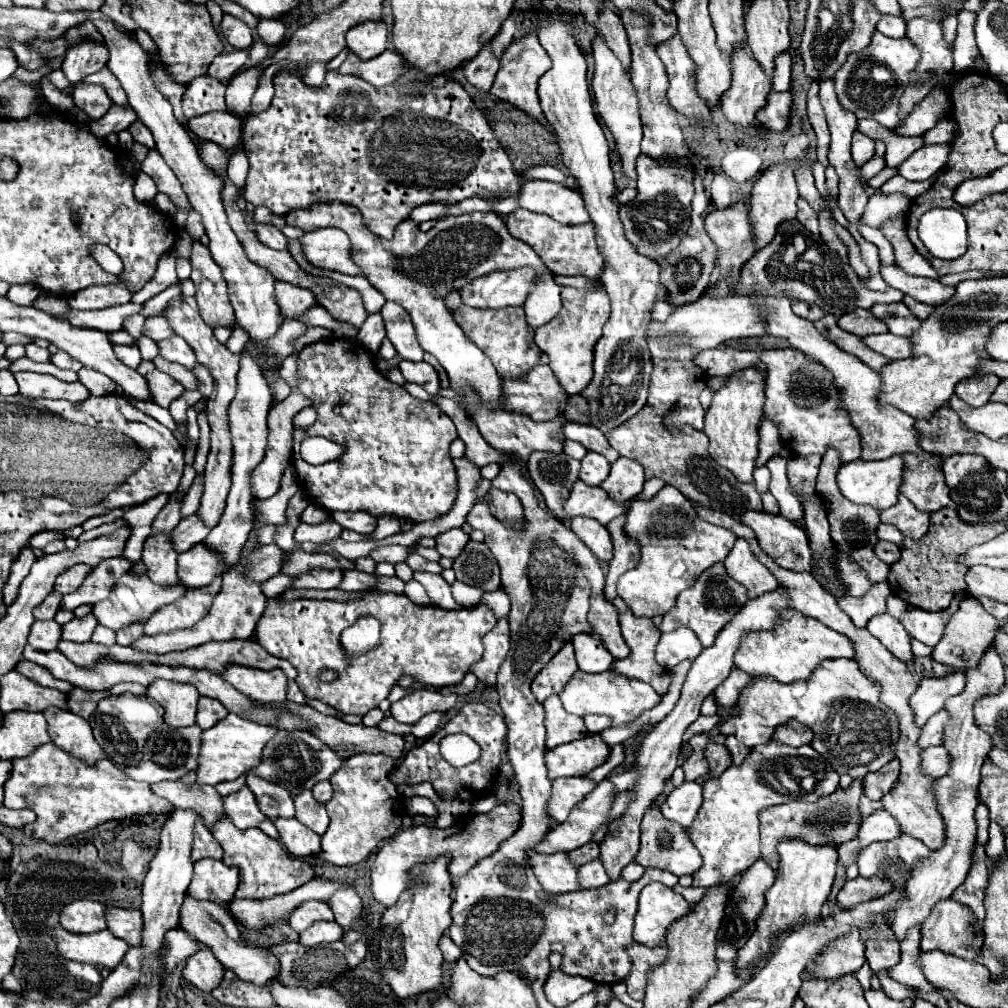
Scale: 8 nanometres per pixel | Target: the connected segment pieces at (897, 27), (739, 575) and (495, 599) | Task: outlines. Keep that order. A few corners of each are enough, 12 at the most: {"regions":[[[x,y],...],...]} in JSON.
{"regions":[[[882,16],[876,30],[890,38],[906,36],[906,22]],[[738,538],[726,572],[750,598],[778,588],[774,574]],[[502,588],[488,592],[482,604],[498,618],[510,612],[510,598]]]}

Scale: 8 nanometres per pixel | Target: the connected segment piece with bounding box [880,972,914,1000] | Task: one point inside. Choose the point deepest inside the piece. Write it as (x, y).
(894, 990)

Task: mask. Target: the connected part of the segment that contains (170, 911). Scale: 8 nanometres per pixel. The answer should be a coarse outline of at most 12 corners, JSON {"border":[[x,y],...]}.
{"border":[[174,808],[142,886],[144,944],[160,948],[192,880],[196,810]]}

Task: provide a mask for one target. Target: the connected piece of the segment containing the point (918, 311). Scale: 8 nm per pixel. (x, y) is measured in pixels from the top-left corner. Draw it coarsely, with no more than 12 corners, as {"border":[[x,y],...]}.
{"border":[[904,296],[902,302],[922,321],[934,312],[934,307]]}

